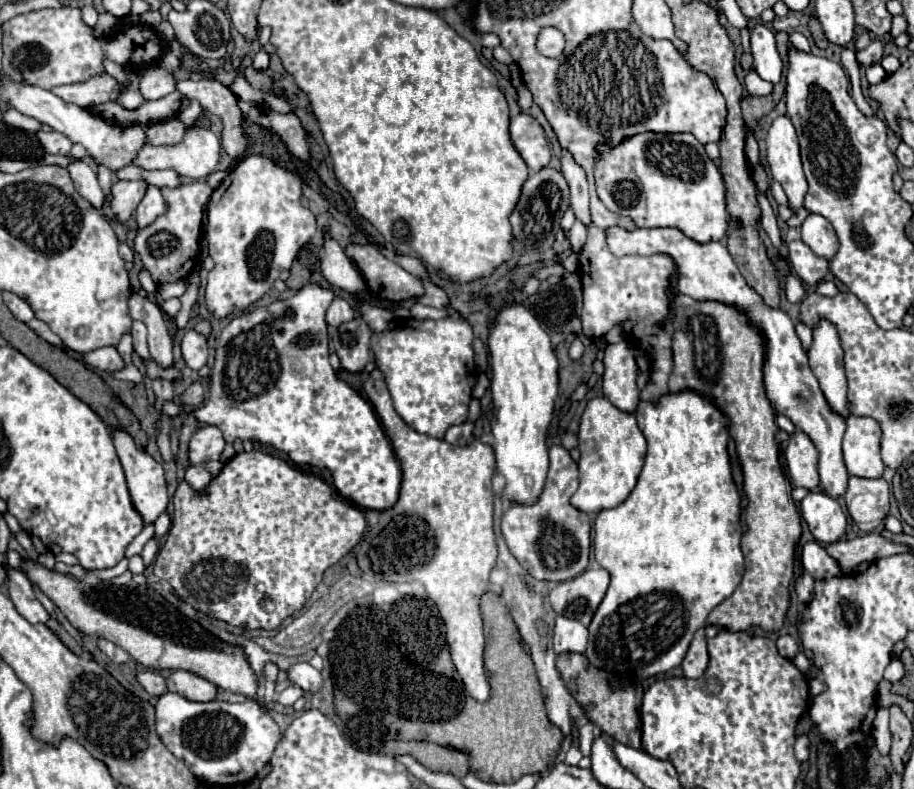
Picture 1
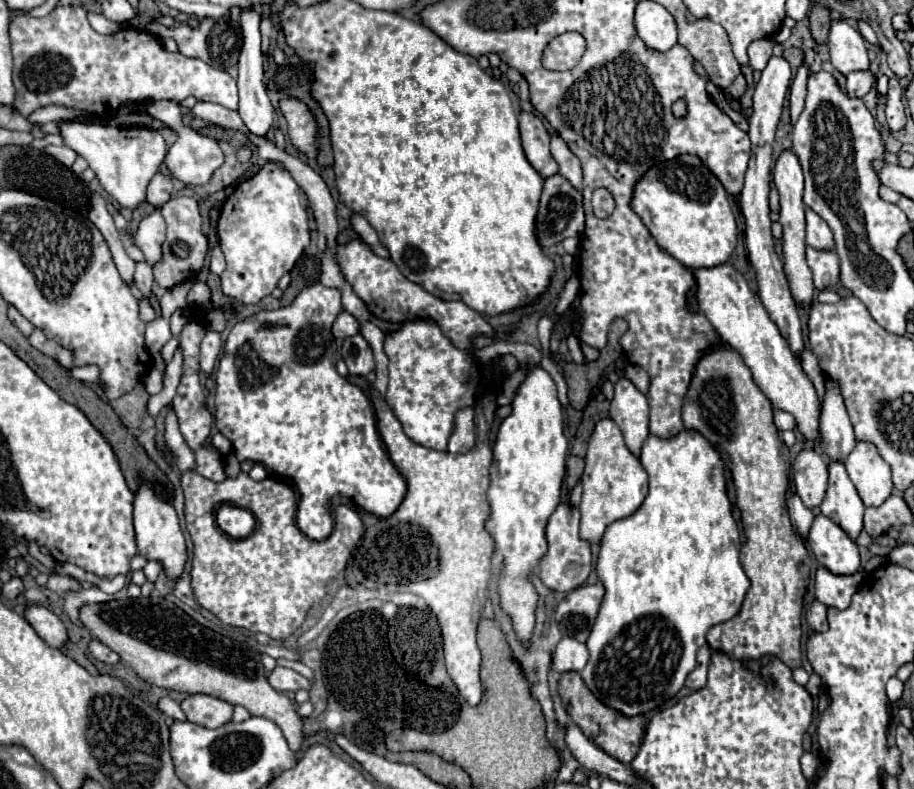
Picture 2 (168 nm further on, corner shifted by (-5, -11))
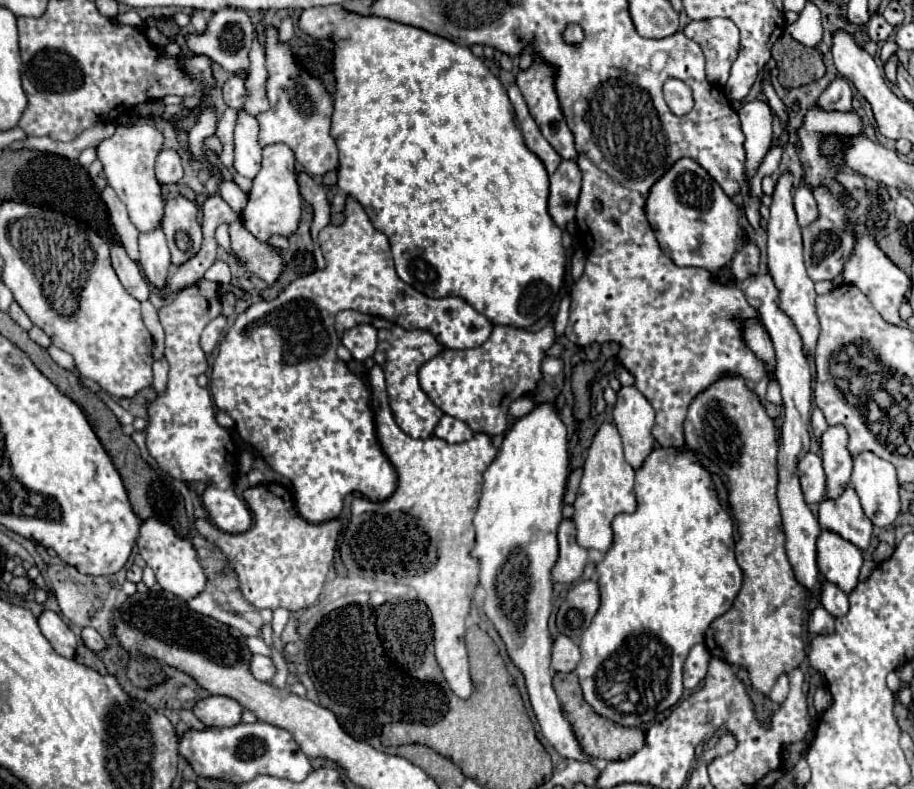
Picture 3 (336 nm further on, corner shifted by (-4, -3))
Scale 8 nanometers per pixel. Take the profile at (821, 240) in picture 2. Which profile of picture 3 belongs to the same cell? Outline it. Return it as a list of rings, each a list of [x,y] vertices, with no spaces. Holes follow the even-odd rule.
[[[797,187],[793,193],[793,199],[795,199],[795,211],[797,211],[799,225],[801,227],[811,225],[811,221],[819,217],[819,209],[817,209],[817,201],[813,193],[807,187]]]

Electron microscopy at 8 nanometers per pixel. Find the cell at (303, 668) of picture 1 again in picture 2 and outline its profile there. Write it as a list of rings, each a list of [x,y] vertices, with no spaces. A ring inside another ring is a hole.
[[[274,667],[274,671],[268,673],[268,683],[276,691],[298,691],[298,689],[310,689],[310,681],[302,675],[298,675],[292,669]]]

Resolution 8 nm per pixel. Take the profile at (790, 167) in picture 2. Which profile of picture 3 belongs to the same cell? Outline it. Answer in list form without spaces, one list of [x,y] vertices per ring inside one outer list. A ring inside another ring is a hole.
[[[785,171],[777,185],[775,185],[775,193],[773,193],[773,203],[771,203],[771,217],[767,221],[767,267],[769,273],[777,285],[777,289],[781,291],[779,297],[779,305],[781,309],[793,319],[803,345],[805,345],[805,353],[809,355],[815,349],[817,343],[817,335],[819,335],[819,319],[817,319],[817,311],[815,311],[815,289],[813,289],[813,281],[809,279],[807,271],[805,271],[805,263],[803,263],[803,241],[801,241],[801,227],[797,223],[795,217],[795,207],[793,207],[793,175],[791,171]]]

